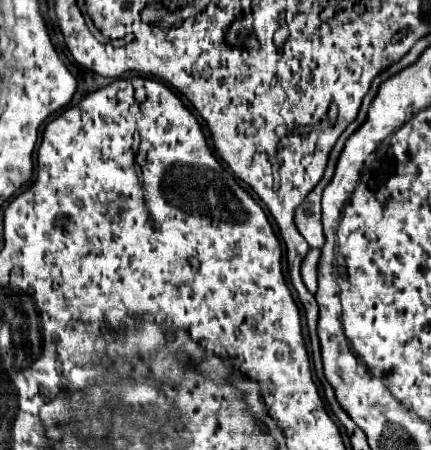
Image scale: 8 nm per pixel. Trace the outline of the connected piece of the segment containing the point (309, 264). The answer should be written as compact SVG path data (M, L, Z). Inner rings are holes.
M310 249L308 255L302 261L302 267L300 267L302 281L304 281L304 285L308 287L310 293L316 293L316 289L318 289L318 275L316 275L318 259L320 259L320 251L318 249Z

